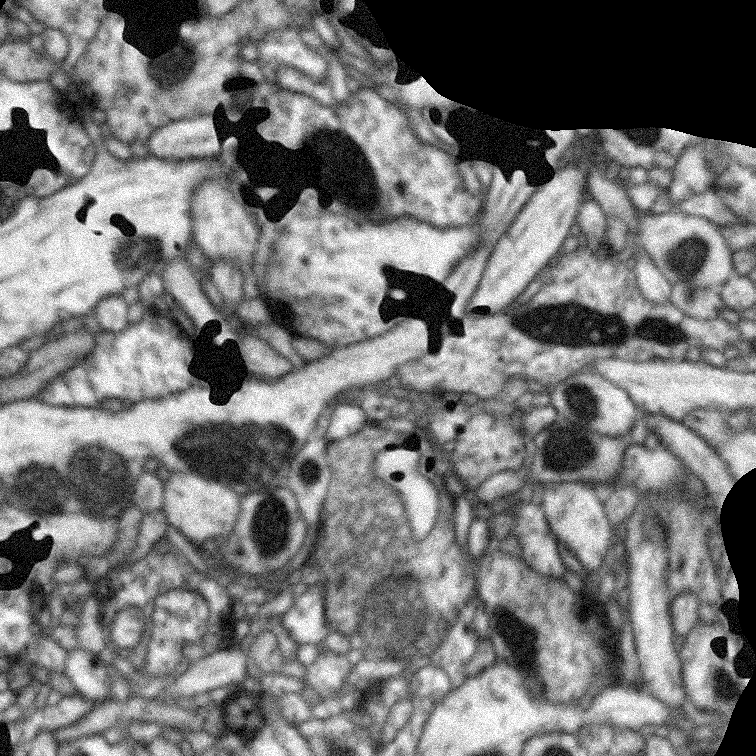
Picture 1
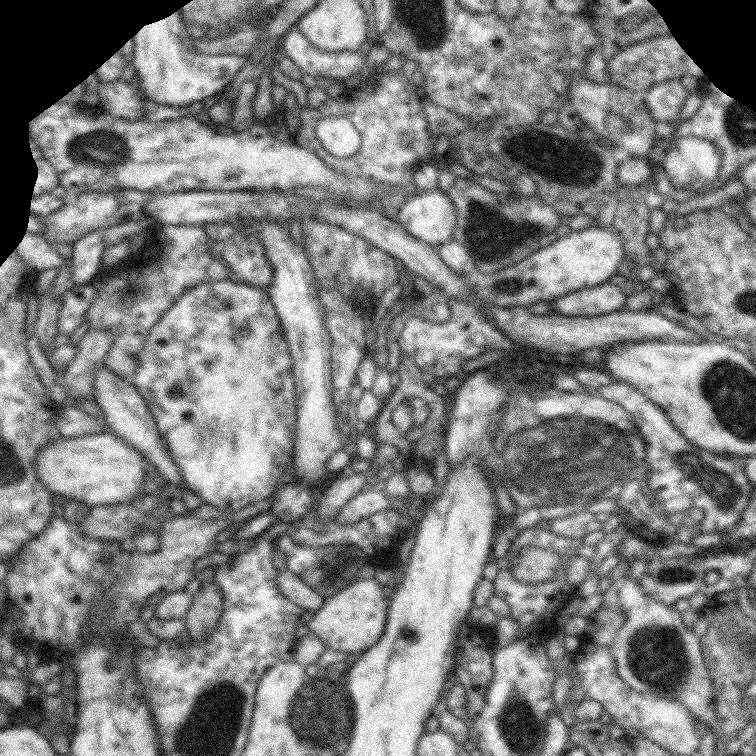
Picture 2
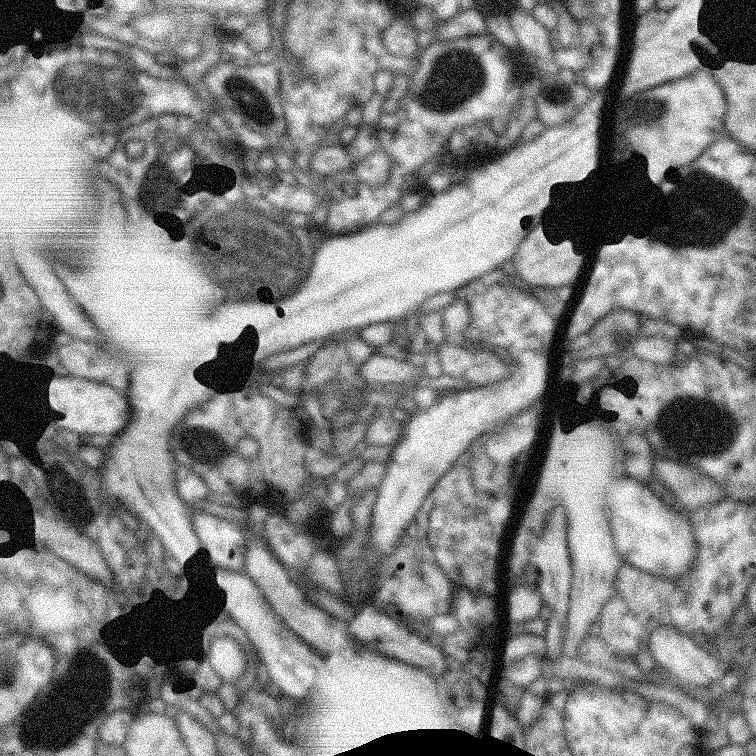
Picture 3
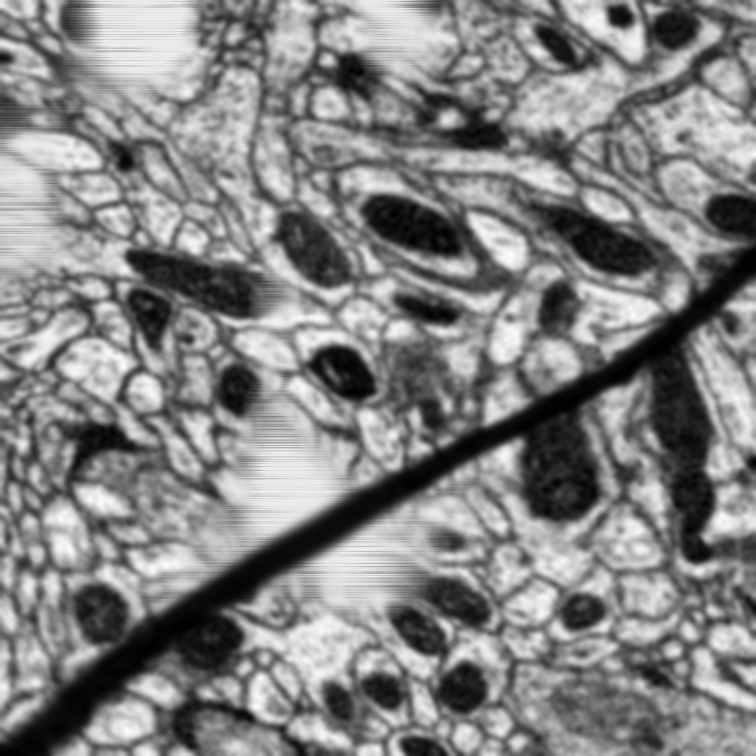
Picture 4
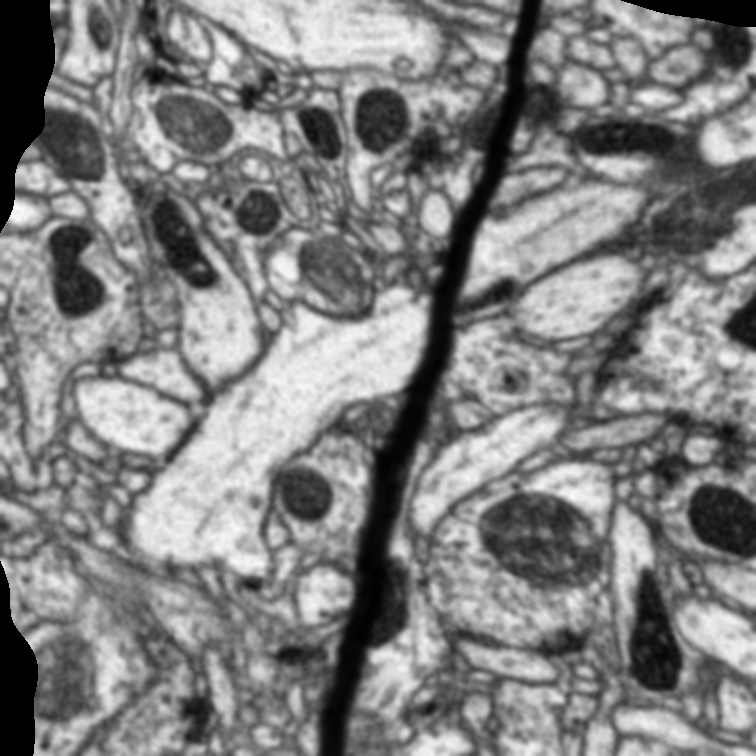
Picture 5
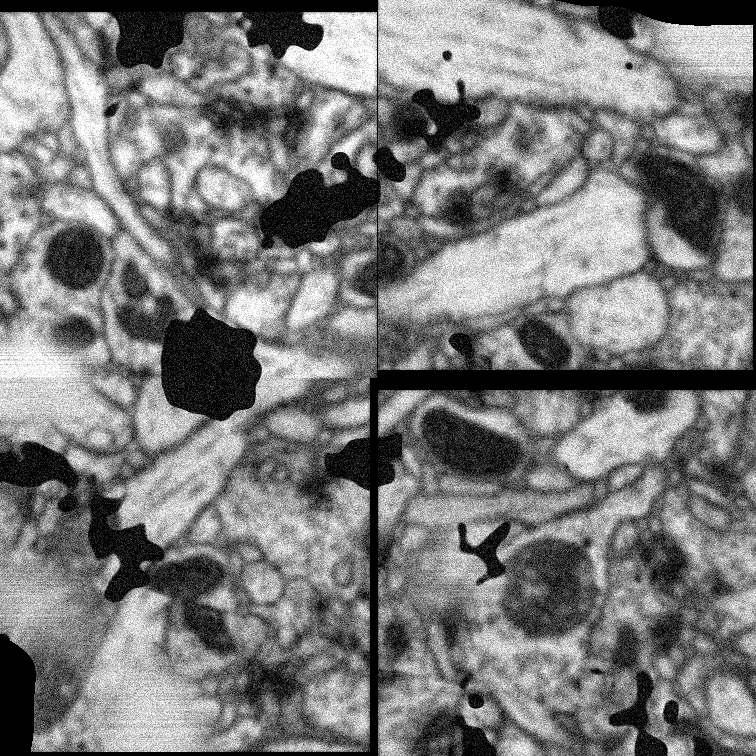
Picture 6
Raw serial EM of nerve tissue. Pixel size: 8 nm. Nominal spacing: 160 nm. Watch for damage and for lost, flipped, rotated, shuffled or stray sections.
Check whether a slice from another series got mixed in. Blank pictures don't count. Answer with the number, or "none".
4

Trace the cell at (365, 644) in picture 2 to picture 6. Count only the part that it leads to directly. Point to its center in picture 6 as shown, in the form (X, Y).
(624, 315)

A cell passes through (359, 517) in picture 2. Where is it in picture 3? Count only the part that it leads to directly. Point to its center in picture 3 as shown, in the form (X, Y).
(474, 366)

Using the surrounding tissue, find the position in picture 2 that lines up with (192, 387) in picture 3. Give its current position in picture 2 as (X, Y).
(517, 332)

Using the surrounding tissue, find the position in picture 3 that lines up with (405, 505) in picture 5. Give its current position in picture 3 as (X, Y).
(395, 470)

